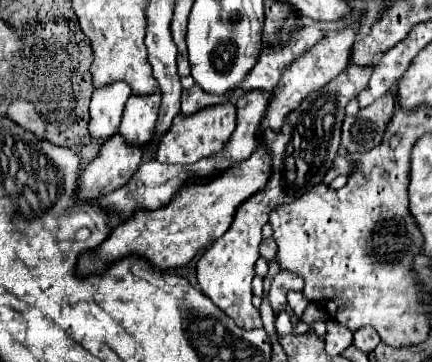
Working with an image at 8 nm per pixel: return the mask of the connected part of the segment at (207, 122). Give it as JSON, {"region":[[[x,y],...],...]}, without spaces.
{"region":[[[231,102],[207,106],[195,114],[189,114],[189,116],[179,114],[173,118],[169,132],[159,142],[157,160],[163,164],[189,166],[203,158],[213,158],[227,146],[233,130],[235,130],[235,106]]]}

